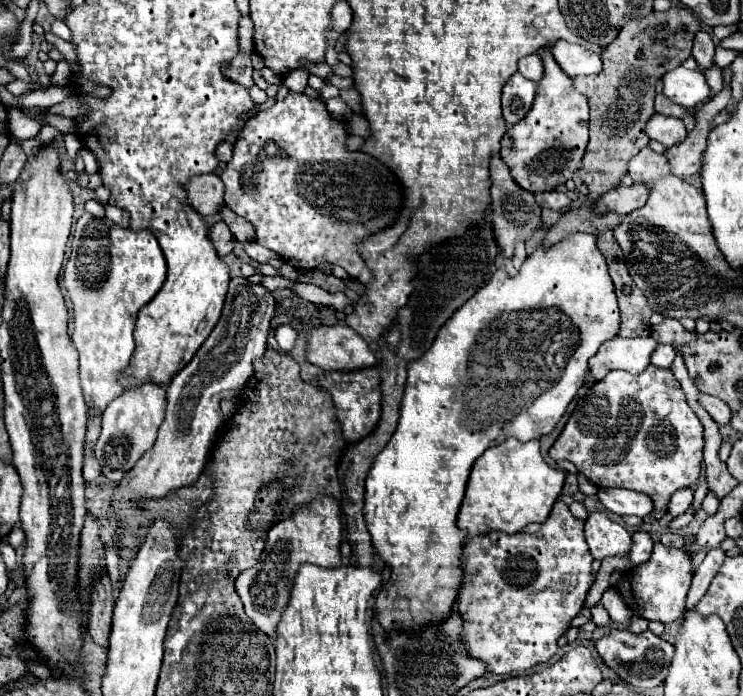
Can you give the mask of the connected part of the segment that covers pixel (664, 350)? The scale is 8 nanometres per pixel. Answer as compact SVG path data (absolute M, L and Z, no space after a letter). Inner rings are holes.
M659 344L655 352L651 355L651 363L657 368L671 368L675 358L675 348L669 344Z

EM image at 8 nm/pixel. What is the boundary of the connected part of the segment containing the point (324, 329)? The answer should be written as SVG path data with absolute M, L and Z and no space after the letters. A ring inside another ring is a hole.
M347 324L319 326L309 332L307 360L325 372L363 370L377 366L369 344Z

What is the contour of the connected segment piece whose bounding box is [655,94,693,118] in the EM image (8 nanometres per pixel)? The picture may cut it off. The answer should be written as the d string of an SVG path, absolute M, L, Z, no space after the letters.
M657 94L655 96L655 112L661 112L661 114L667 114L667 116L677 116L681 118L683 114L693 114L693 110L687 110L687 108L681 108L677 104L673 104L669 98L665 98L663 94Z

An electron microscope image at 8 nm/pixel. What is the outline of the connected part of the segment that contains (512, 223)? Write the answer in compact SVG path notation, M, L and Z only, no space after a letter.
M493 154L491 158L491 208L493 208L493 230L497 236L497 242L505 256L513 256L515 240L527 240L535 228L541 226L541 208L537 206L533 194L527 190L521 190L517 182L513 182L513 176L509 174L509 166L499 158L499 154Z

